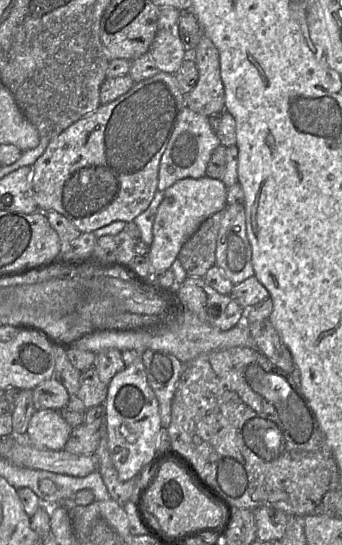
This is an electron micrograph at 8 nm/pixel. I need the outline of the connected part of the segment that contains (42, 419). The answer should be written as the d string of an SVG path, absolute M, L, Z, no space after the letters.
M36 410L32 415L25 439L39 449L61 451L71 434L72 428L59 411Z

